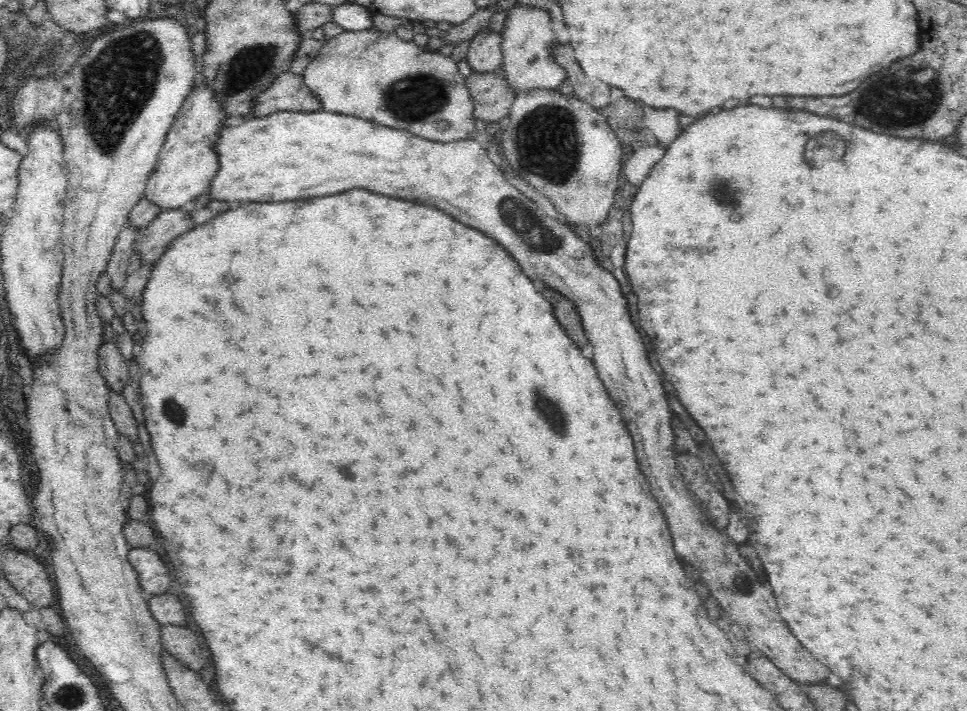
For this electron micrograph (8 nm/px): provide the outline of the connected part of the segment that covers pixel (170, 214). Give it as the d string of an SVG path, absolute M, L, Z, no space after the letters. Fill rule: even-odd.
M190 207L176 208L176 210L162 211L152 222L137 230L133 252L139 254L143 264L154 264L161 254L167 249L171 240L192 229L189 224Z

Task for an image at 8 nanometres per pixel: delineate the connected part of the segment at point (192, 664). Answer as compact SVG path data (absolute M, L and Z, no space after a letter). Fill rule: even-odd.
M168 626L161 630L163 650L172 655L182 666L200 674L206 666L202 658L202 648L198 644L198 636L186 627Z

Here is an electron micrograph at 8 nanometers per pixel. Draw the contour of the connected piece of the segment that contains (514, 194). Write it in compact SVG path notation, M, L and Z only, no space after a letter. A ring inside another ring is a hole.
M320 109L316 112L306 111L276 111L266 116L260 116L260 118L254 118L254 120L244 120L242 124L236 124L236 126L224 126L220 130L220 134L217 136L217 141L214 145L214 151L218 154L218 172L216 176L212 178L210 182L210 200L220 200L220 202L242 202L242 200L250 200L250 202L284 202L284 200L298 200L298 198L308 198L308 196L326 196L326 194L336 194L336 192L342 192L342 190L348 190L348 188L368 188L372 192L380 192L380 194L388 194L388 196L400 196L400 198L406 198L406 200L420 200L424 204L436 204L438 208L444 208L444 212L452 214L456 220L464 222L464 224L470 224L478 230L482 230L484 234L496 238L500 244L504 244L504 248L508 248L512 252L512 256L520 262L522 270L530 276L530 278L540 278L546 285L554 287L554 289L560 290L560 293L568 297L570 300L576 303L578 306L578 312L580 312L580 318L582 318L582 324L584 324L586 334L588 334L588 340L592 344L592 360L600 372L600 378L604 380L612 400L618 404L618 410L620 410L624 422L628 422L628 430L630 434L634 436L634 444L636 444L636 454L638 454L638 462L640 462L640 470L646 474L648 482L650 482L650 488L652 488L652 494L654 498L660 502L662 510L664 510L664 516L669 524L670 532L674 536L674 548L678 552L678 556L682 556L684 560L688 560L694 568L700 570L700 576L704 580L704 584L708 587L710 594L718 601L720 608L722 609L722 615L727 618L732 618L733 621L745 632L747 639L753 646L754 650L760 651L765 654L786 676L789 676L792 680L796 681L800 685L816 686L816 684L826 683L830 670L824 668L820 662L816 662L816 658L798 642L798 638L792 634L792 630L788 628L788 624L784 620L780 620L778 616L778 610L776 610L776 600L772 596L772 586L770 584L762 584L758 582L758 576L756 572L750 568L748 562L742 560L740 556L740 546L734 542L725 531L720 531L712 526L712 523L706 518L703 513L702 506L697 503L691 496L691 492L687 489L683 476L677 467L677 455L674 454L674 432L672 431L672 412L670 412L670 406L668 406L668 400L666 400L666 394L662 390L662 380L660 376L652 370L648 358L646 358L646 348L642 344L642 338L640 334L636 332L630 316L628 316L628 310L626 310L626 300L622 296L622 290L620 290L619 282L608 273L602 267L599 267L590 247L577 237L576 234L570 229L570 226L564 223L562 220L554 220L551 216L542 212L528 196L524 195L522 191L514 188L506 179L508 170L505 166L496 166L494 162L488 157L486 153L487 149L484 149L478 142L472 139L455 140L454 142L440 142L436 140L423 139L410 132L400 132L400 130L394 130L394 128L384 128L380 124L374 124L374 122L368 122L368 120L354 118L354 116L341 115L335 112L326 112Z

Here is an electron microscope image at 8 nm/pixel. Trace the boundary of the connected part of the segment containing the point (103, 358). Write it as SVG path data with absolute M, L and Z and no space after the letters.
M113 341L103 344L99 351L99 372L109 390L122 393L130 380L129 366Z

